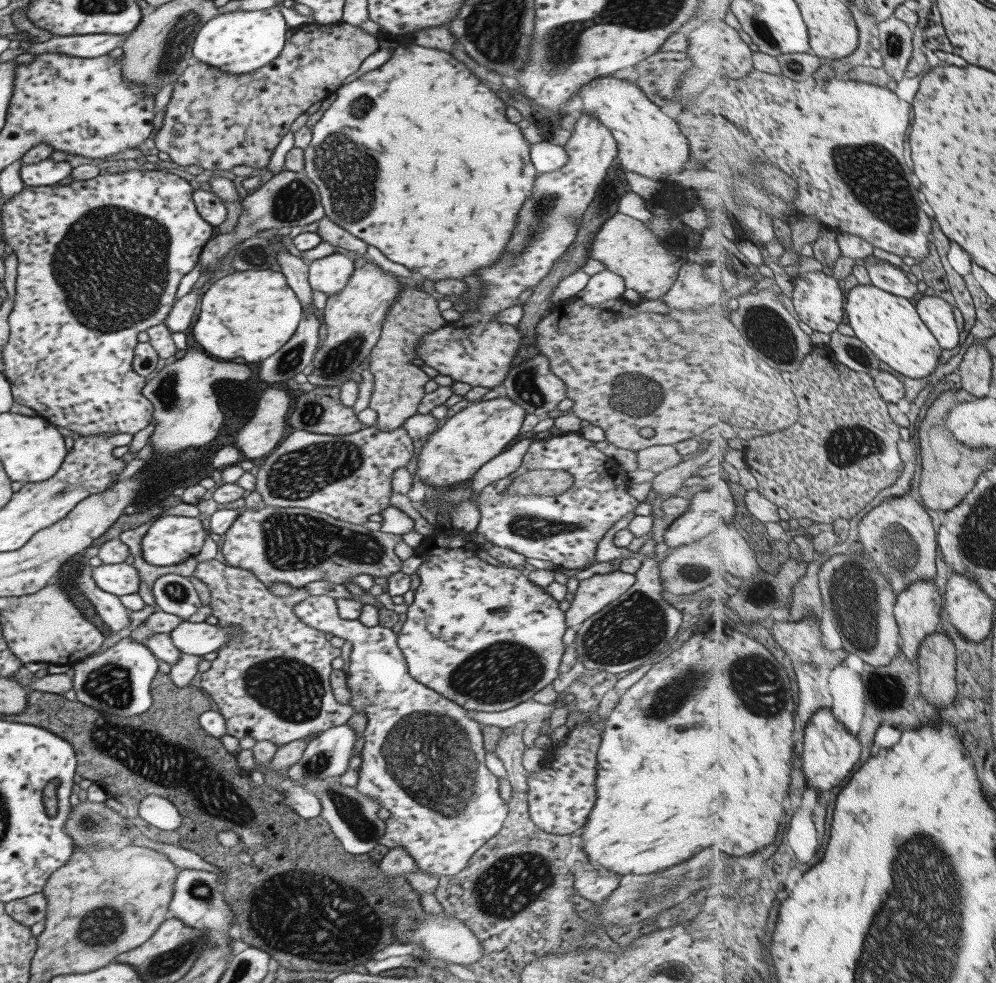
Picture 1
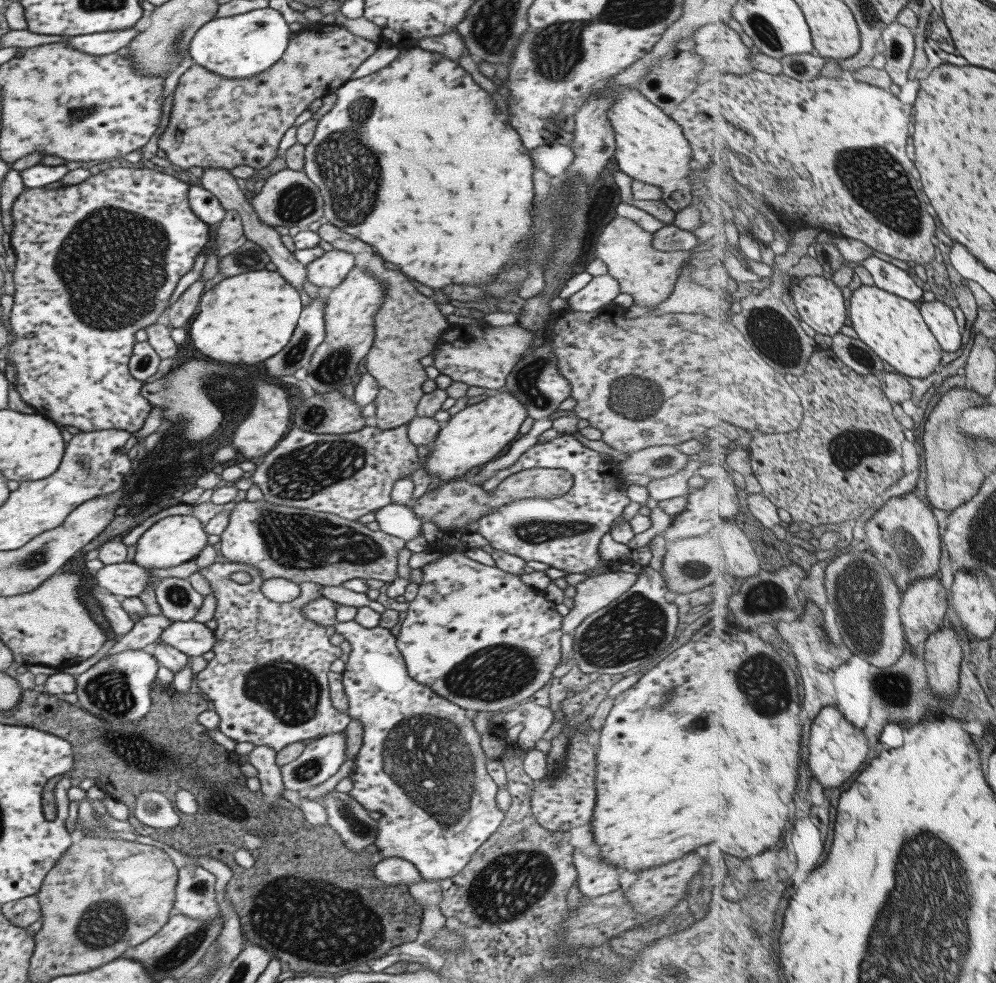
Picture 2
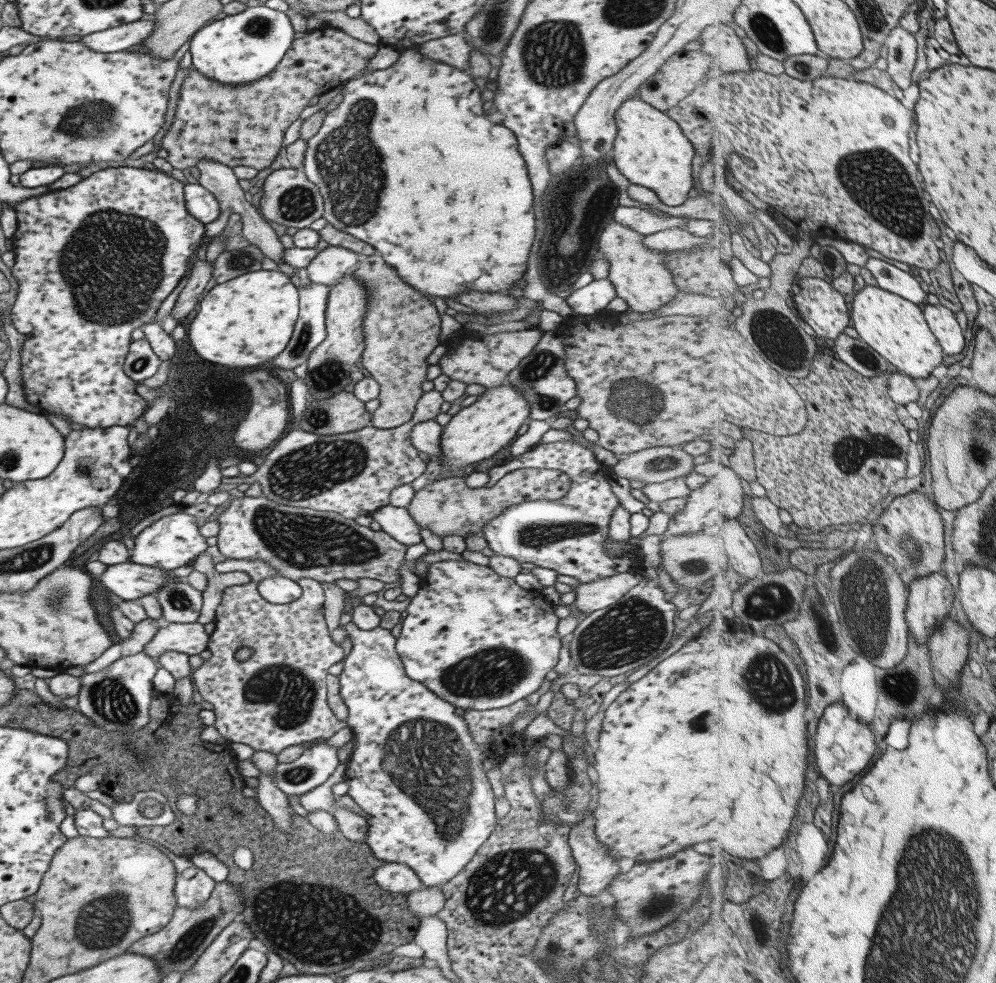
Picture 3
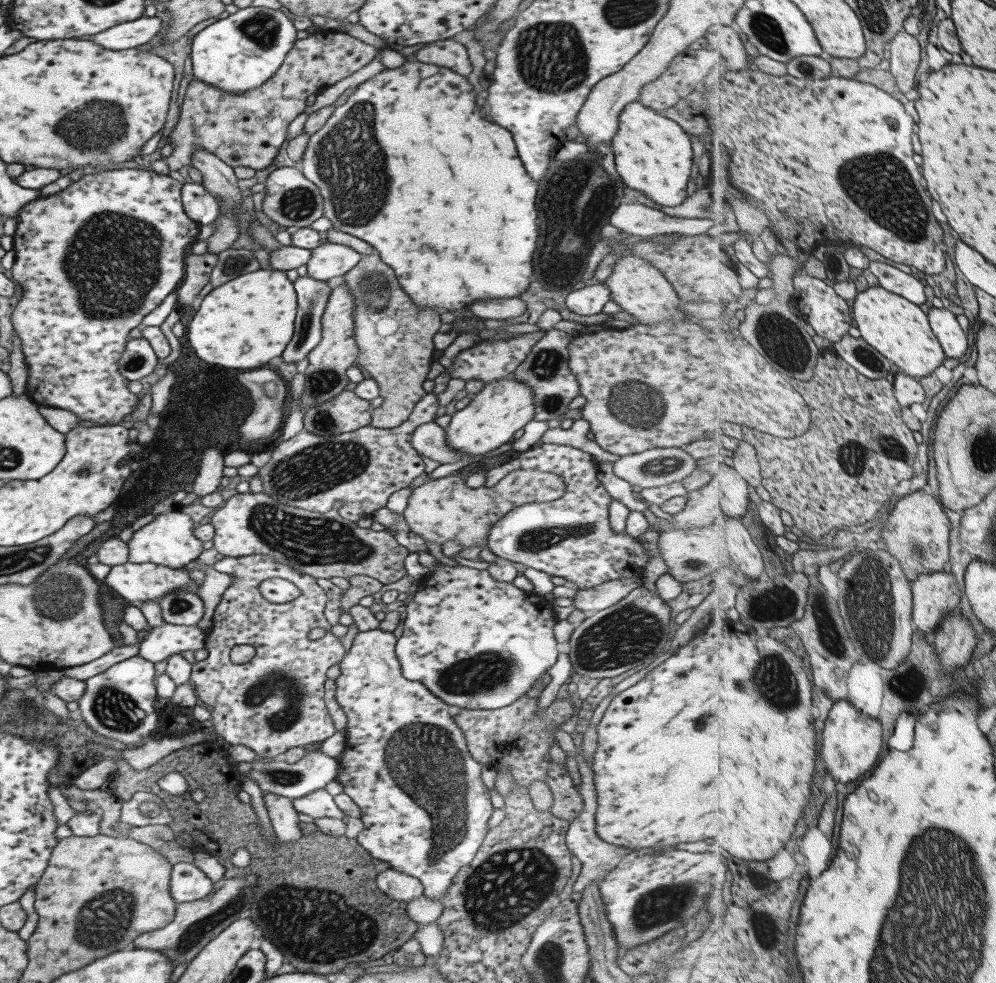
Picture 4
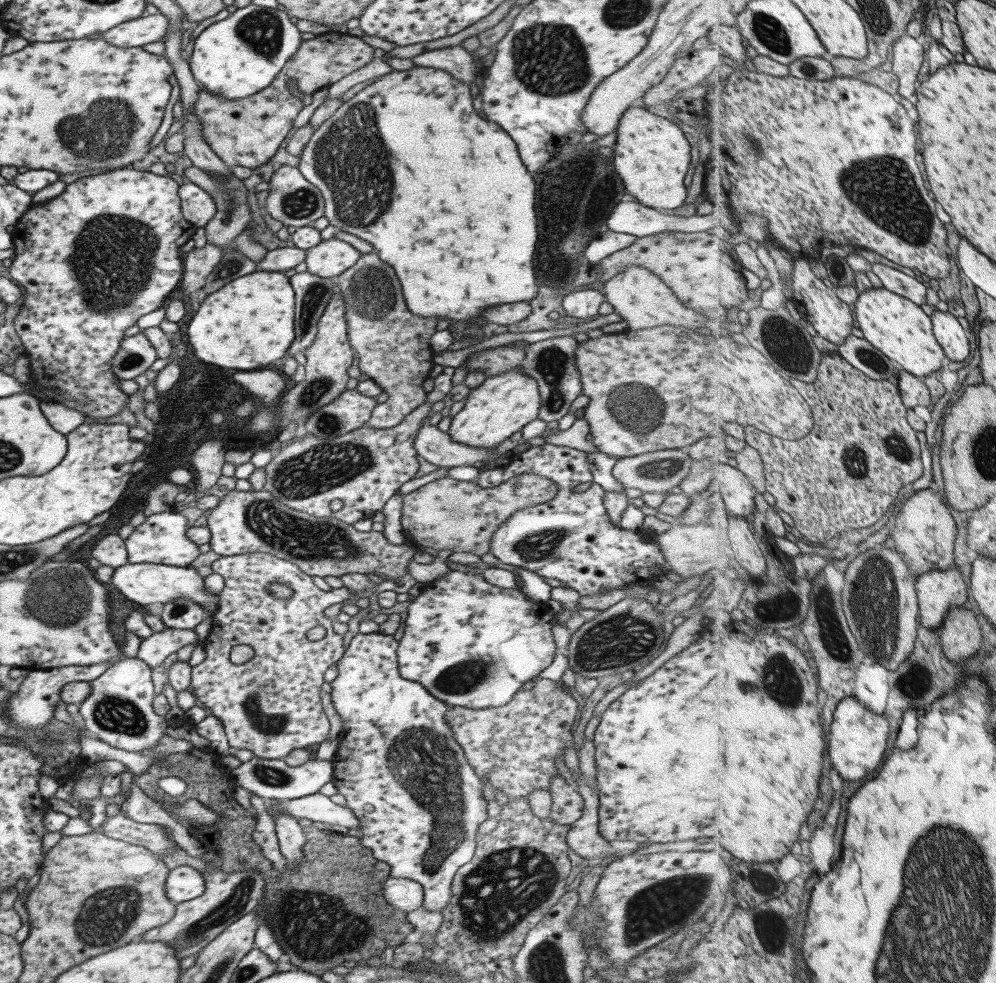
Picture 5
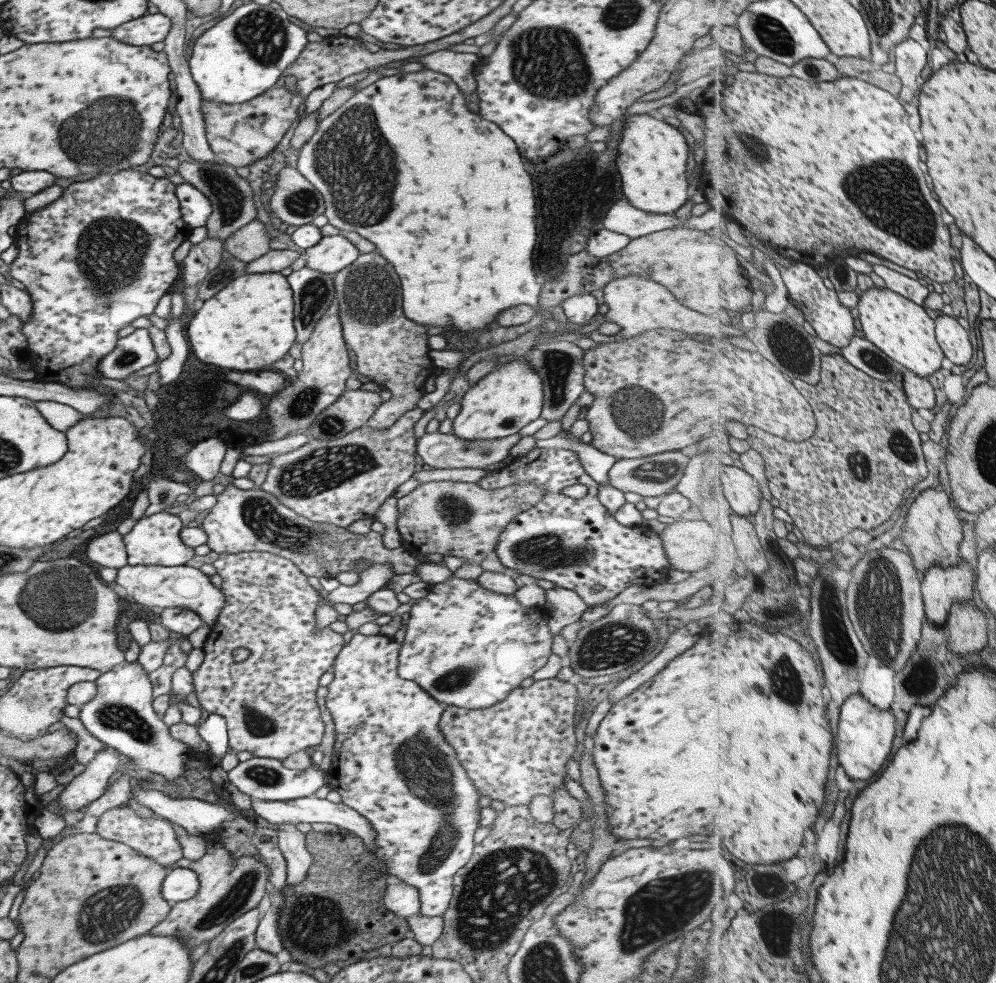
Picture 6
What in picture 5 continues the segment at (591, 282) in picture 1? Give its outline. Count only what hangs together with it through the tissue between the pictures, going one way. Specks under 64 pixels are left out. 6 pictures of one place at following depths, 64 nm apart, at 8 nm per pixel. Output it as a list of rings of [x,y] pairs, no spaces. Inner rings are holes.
[[[583,288],[564,295],[560,303],[567,316],[589,320],[598,315],[597,308],[603,301],[604,294]]]

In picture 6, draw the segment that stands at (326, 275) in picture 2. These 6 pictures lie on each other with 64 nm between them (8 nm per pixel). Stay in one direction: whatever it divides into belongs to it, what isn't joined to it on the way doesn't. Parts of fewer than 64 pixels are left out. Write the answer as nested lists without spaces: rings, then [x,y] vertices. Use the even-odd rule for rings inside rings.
[[[343,235],[322,236],[315,246],[305,249],[305,266],[321,274],[337,274],[351,264],[360,252]]]

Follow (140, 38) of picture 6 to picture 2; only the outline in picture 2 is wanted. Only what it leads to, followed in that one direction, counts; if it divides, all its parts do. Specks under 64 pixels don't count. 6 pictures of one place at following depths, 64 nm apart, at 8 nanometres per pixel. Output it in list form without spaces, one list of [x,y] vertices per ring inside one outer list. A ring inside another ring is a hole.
[[[136,25],[127,30],[115,30],[115,32],[97,32],[70,38],[65,46],[80,50],[90,55],[104,55],[114,53],[120,48],[127,47],[135,36],[139,35],[142,26]]]

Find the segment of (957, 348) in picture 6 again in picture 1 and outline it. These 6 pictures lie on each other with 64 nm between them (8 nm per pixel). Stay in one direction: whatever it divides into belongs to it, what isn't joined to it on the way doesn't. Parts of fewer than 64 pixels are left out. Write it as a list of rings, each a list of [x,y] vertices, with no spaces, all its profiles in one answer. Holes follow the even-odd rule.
[[[921,295],[916,299],[916,307],[925,324],[936,335],[940,345],[953,350],[959,346],[959,326],[955,322],[953,305],[945,302],[943,297]]]

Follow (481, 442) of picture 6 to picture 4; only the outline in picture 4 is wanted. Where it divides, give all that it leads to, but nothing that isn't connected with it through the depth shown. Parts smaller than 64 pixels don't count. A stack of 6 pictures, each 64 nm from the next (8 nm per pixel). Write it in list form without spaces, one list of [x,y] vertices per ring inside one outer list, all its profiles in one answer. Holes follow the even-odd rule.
[[[433,420],[421,424],[411,433],[411,446],[429,460],[439,464],[449,464],[461,460],[465,454],[448,445],[445,431]]]

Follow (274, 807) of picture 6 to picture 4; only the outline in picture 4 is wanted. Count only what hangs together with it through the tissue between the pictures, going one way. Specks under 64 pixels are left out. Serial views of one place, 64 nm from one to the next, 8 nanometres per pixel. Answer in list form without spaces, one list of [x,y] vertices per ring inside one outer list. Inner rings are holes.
[[[323,788],[292,799],[291,806],[295,812],[307,814],[312,819],[326,816],[341,821],[344,818],[343,812],[333,803],[332,796]]]

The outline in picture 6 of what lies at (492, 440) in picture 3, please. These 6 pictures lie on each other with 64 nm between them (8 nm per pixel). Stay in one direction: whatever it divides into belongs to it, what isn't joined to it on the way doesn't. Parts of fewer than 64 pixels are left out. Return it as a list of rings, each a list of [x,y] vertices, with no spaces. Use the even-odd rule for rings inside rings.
[[[524,357],[504,362],[466,390],[450,433],[462,439],[494,439],[518,433],[540,416],[543,397],[541,379]]]

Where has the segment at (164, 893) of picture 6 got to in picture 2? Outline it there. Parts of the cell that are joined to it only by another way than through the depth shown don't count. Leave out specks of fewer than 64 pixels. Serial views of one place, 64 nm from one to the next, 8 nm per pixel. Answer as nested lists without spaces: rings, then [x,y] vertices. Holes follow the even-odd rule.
[[[181,865],[174,886],[173,914],[205,920],[218,917],[213,884],[213,874],[199,865]]]

